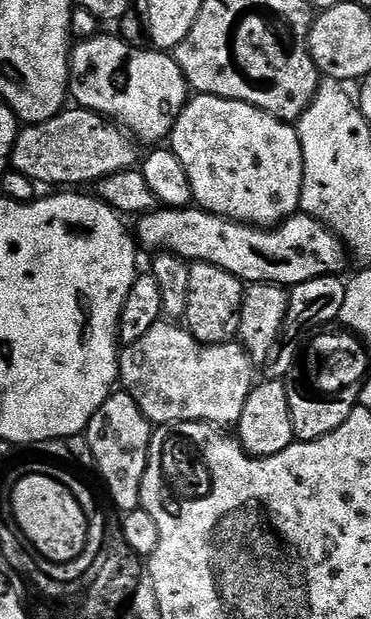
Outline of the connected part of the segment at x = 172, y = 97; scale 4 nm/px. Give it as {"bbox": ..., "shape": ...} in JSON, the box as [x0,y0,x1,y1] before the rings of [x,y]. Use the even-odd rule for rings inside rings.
{"bbox":[70,35,189,147],"shape":[[[96,35],[80,40],[71,50],[70,96],[80,109],[90,109],[110,118],[130,134],[136,142],[144,141],[147,147],[155,147],[170,138],[173,127],[189,100],[189,86],[181,67],[170,52],[154,47],[138,49],[119,37]]]}

